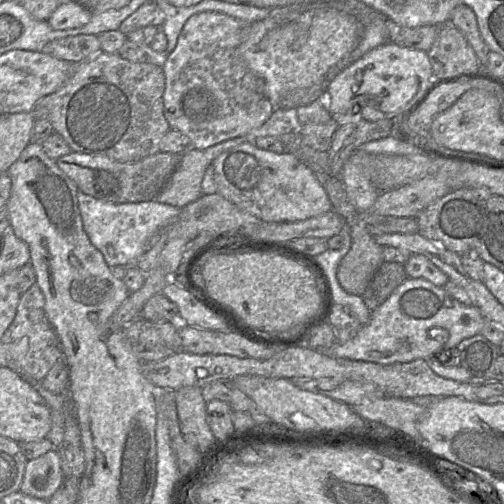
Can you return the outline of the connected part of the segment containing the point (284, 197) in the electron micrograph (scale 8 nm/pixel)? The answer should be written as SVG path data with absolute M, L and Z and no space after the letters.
M244 143L212 163L217 193L265 222L306 220L332 210L330 199L312 170L291 153L277 154Z

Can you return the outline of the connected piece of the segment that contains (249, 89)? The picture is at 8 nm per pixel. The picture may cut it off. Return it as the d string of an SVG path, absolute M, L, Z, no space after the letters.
M219 12L194 14L185 22L174 50L167 54L162 67L165 75L164 116L170 128L188 136L191 148L206 149L246 135L261 127L273 113L273 105L266 96L264 80L239 57L244 28L249 24Z

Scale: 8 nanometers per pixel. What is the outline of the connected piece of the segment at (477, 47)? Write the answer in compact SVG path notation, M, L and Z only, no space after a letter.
M459 5L453 10L449 23L462 32L484 68L490 50L482 39L474 11L466 5Z

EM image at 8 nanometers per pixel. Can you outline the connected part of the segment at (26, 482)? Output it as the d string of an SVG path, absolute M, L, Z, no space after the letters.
M53 448L38 458L28 460L20 491L49 500L63 481L60 456L58 450Z

